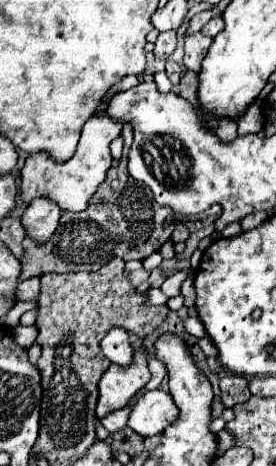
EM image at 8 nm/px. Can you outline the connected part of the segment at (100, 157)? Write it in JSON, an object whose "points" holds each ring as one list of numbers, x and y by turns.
{"points":[[93,114,81,132,81,140,77,144,77,152,71,160,63,164,55,164,47,154,31,154,25,160,25,166,21,170,21,200,29,204,33,198,49,198,55,202,61,210,69,212,81,212,85,206,89,206,89,198,95,194,99,184,105,180,107,170,111,168,111,152,109,144,121,134,121,124,113,122,109,114]]}

